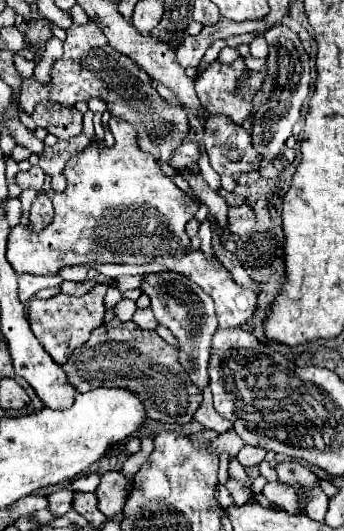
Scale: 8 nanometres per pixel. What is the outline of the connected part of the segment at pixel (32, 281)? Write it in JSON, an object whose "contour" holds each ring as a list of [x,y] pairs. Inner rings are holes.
{"contour":[[[22,275],[18,277],[18,297],[22,301],[28,301],[34,297],[36,291],[44,287],[58,287],[62,283],[60,277],[38,277],[38,275]]]}

